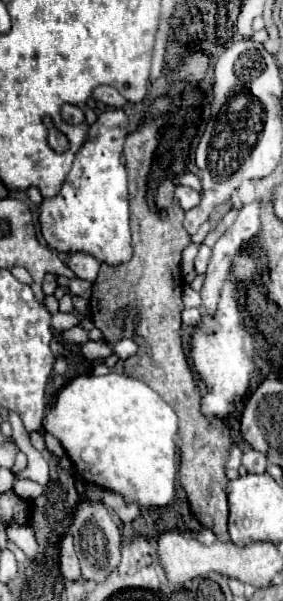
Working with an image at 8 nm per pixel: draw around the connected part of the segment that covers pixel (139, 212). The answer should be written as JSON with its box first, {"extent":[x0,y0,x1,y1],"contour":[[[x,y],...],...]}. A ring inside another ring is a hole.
{"extent":[89,95,231,535],"contour":[[[165,95],[157,97],[149,107],[149,117],[127,135],[125,141],[125,167],[129,173],[131,193],[131,235],[133,257],[125,265],[103,263],[93,283],[93,297],[89,301],[95,327],[105,335],[105,341],[119,341],[131,337],[139,343],[139,353],[125,361],[125,373],[147,383],[157,391],[179,417],[179,483],[187,493],[193,515],[201,525],[215,535],[227,531],[227,477],[225,457],[231,447],[231,437],[225,421],[205,417],[199,413],[201,395],[193,381],[185,353],[181,349],[181,311],[183,311],[183,279],[181,279],[181,253],[189,245],[189,233],[183,229],[183,209],[171,207],[167,215],[151,209],[147,203],[147,175],[151,169],[153,153],[157,149],[157,133],[165,125],[165,115],[175,105],[175,99]]]}

